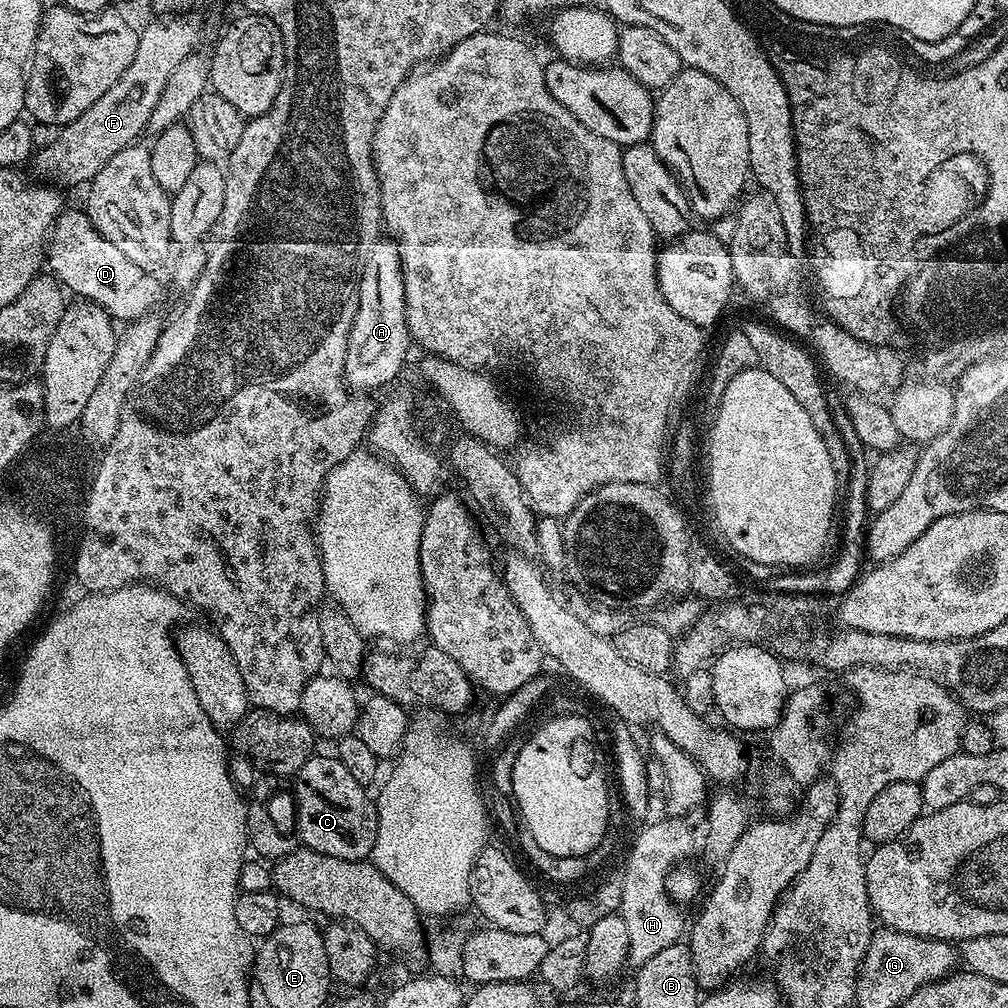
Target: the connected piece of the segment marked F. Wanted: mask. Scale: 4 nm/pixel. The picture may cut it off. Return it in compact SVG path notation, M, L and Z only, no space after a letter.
M160 14L155 17L157 20L150 21L144 29L141 27L138 32L138 50L134 50L134 58L130 66L126 66L122 78L118 78L118 82L114 82L114 86L110 86L110 90L106 90L106 94L102 94L102 98L98 98L98 102L94 102L90 110L86 110L86 114L78 114L74 122L63 125L57 131L54 142L50 142L50 146L35 149L30 161L31 167L34 166L38 171L45 172L49 176L45 177L53 185L81 184L84 186L96 177L98 170L102 170L106 162L110 162L110 158L114 158L114 154L118 154L118 150L137 143L141 139L139 136L145 135L150 113L154 110L154 105L158 102L158 97L162 94L170 73L176 69L178 62L182 62L182 58L186 58L201 47L200 20L196 16L199 15Z

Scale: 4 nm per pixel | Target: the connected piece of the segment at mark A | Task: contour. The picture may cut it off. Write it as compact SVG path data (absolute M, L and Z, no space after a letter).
M377 239L364 259L364 270L360 274L358 314L348 335L344 379L356 390L368 390L364 388L390 383L408 360L410 337L400 251L391 239L384 239Z

